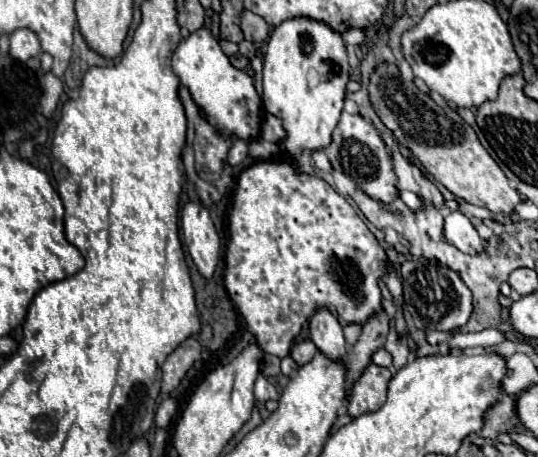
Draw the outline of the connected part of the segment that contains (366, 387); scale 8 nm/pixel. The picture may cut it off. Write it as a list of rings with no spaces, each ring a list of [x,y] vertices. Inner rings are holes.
[[[370,363],[360,379],[352,387],[352,395],[348,401],[348,415],[358,417],[366,411],[376,411],[386,401],[386,387],[392,373],[386,367],[378,367]]]

